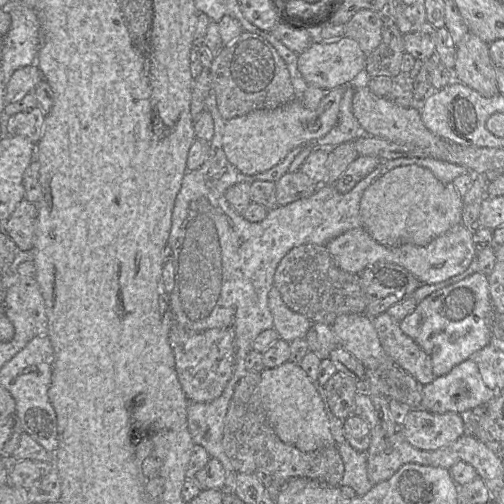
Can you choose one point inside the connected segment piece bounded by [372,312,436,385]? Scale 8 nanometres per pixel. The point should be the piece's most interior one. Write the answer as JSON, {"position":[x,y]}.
{"position":[404,352]}

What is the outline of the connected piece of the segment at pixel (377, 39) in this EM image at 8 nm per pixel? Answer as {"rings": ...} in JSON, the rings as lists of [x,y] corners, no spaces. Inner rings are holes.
{"rings":[[[361,9],[345,24],[345,36],[356,40],[370,54],[382,40],[383,17],[384,13]]]}

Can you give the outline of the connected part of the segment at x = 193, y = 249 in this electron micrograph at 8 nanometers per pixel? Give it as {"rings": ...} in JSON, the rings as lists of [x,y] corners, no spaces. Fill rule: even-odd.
{"rings":[[[354,85],[344,87],[344,94],[340,102],[340,110],[336,125],[322,138],[314,143],[302,145],[291,150],[286,157],[271,169],[255,175],[245,175],[239,172],[226,158],[223,150],[223,133],[225,120],[222,118],[216,103],[216,95],[211,88],[205,98],[205,109],[211,114],[214,123],[214,133],[209,145],[208,155],[204,163],[196,170],[187,171],[182,179],[181,188],[176,195],[172,215],[171,229],[167,244],[173,253],[174,266],[174,288],[169,294],[170,307],[174,322],[179,323],[185,329],[201,332],[213,328],[233,329],[235,334],[235,365],[232,377],[227,383],[222,394],[211,402],[188,401],[187,420],[188,428],[194,444],[203,446],[211,457],[218,459],[225,469],[225,482],[222,491],[234,491],[236,486],[237,471],[234,469],[229,458],[226,456],[223,446],[224,419],[228,411],[230,400],[233,396],[237,382],[248,370],[245,366],[247,354],[253,349],[252,344],[256,337],[264,330],[273,328],[273,317],[268,306],[268,294],[274,286],[274,274],[281,259],[294,247],[302,244],[326,244],[337,236],[348,230],[362,227],[359,213],[361,197],[366,188],[379,176],[399,166],[416,164],[428,168],[442,182],[450,183],[456,177],[469,171],[460,165],[441,161],[433,158],[396,158],[382,160],[380,164],[365,178],[359,181],[349,192],[340,193],[333,184],[321,184],[310,196],[295,200],[283,206],[276,206],[268,211],[265,219],[261,222],[250,222],[243,215],[234,211],[225,197],[226,190],[237,183],[252,183],[256,180],[277,182],[289,169],[294,158],[306,146],[314,148],[334,148],[345,142],[352,142],[362,136],[369,136],[355,118],[352,110],[352,99],[355,92]]]}

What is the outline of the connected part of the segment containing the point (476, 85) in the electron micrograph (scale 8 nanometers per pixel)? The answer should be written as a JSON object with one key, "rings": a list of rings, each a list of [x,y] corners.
{"rings":[[[468,33],[456,46],[454,80],[485,97],[493,97],[499,93],[495,67],[489,55],[489,44],[472,33]]]}

